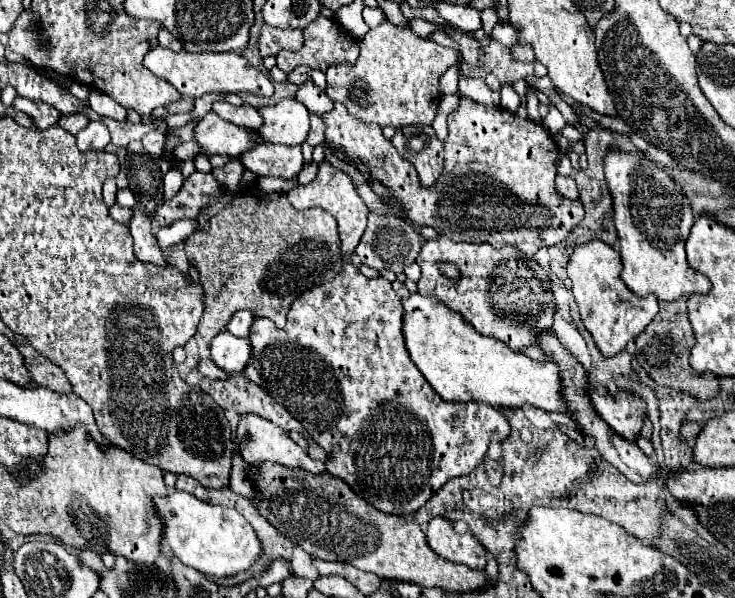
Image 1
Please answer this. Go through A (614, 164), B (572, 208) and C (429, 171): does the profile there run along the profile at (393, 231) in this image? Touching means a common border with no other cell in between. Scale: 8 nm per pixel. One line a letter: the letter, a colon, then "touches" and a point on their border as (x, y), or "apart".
A: apart
B: touches (397, 215)
C: apart

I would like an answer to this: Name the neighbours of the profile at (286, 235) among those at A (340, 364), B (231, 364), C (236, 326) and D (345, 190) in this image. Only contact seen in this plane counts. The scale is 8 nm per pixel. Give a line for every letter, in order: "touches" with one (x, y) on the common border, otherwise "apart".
A: touches (295, 299)
B: touches (217, 334)
C: touches (238, 311)
D: touches (325, 211)

